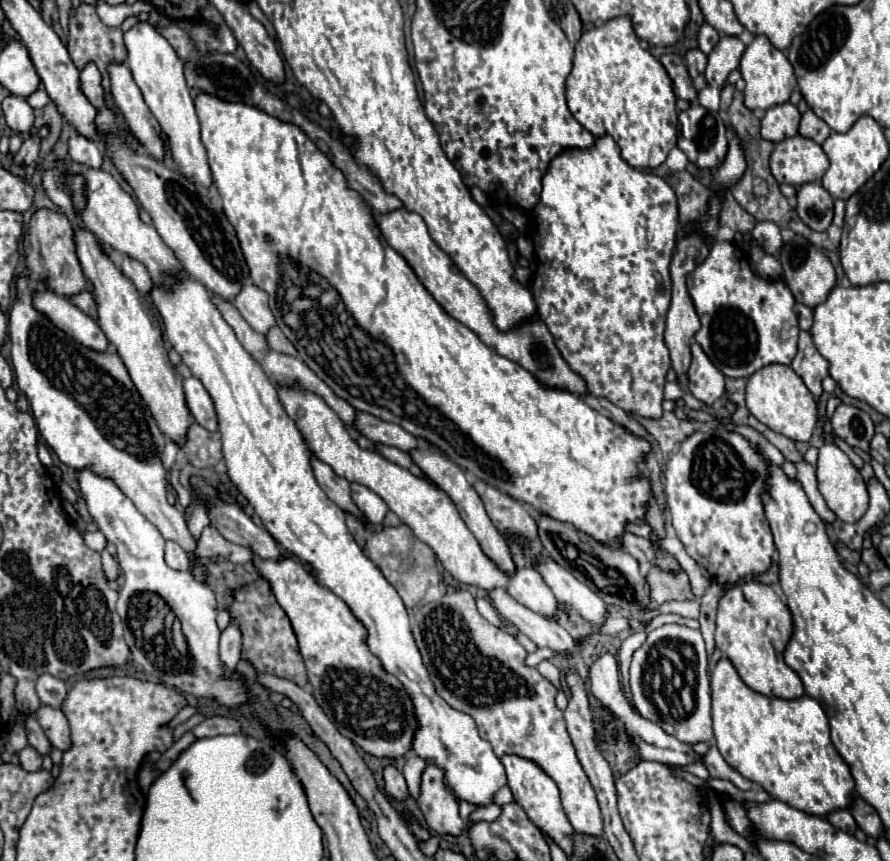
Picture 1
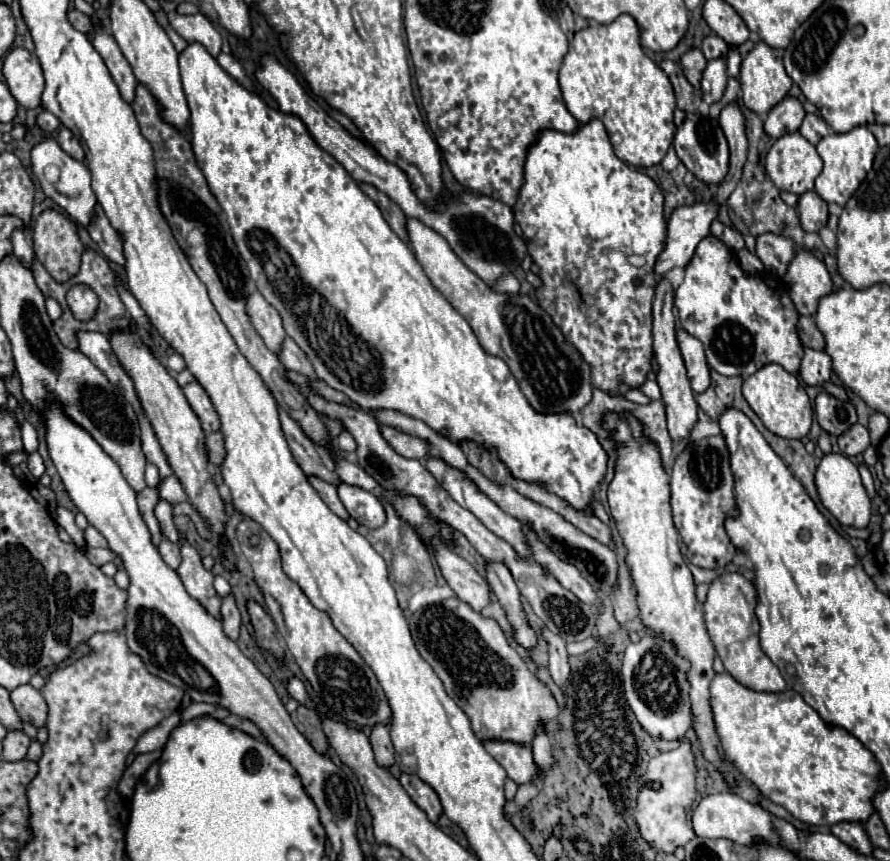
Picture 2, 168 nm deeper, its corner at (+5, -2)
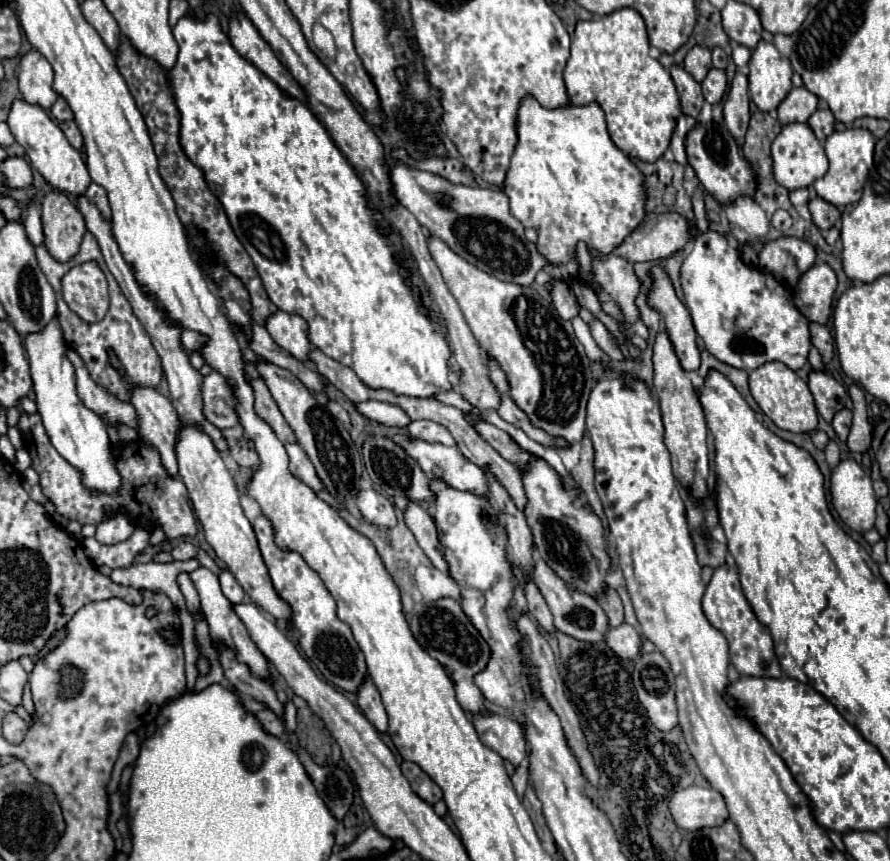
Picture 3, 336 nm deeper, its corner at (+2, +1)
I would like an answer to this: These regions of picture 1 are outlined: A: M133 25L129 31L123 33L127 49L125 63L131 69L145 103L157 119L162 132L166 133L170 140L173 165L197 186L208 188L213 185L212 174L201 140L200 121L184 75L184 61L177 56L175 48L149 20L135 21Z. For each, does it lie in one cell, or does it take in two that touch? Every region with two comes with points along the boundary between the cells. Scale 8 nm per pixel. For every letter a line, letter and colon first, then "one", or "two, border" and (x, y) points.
A: one

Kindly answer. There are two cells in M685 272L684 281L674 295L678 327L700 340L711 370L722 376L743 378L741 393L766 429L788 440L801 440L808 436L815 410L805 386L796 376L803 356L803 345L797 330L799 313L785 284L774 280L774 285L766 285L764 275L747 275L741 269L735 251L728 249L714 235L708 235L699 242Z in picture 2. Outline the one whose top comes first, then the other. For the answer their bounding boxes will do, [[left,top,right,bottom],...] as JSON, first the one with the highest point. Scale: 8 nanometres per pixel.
[[674,235,803,377],[741,364,815,440]]

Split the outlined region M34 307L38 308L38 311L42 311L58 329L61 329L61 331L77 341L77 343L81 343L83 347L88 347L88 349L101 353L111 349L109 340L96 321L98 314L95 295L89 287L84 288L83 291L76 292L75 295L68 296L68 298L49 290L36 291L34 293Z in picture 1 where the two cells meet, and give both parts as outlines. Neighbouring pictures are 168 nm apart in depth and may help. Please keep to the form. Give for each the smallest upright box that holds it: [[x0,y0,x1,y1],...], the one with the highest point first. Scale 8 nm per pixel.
[[68,287,98,320],[34,291,111,353]]

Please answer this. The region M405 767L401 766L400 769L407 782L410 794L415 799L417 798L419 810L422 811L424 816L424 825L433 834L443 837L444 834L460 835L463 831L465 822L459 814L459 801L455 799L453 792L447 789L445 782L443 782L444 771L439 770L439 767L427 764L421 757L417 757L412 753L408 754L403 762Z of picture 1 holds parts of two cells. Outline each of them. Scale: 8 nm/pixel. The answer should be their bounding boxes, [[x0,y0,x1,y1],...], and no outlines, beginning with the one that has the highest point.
[[400,753,428,799],[417,764,465,835]]

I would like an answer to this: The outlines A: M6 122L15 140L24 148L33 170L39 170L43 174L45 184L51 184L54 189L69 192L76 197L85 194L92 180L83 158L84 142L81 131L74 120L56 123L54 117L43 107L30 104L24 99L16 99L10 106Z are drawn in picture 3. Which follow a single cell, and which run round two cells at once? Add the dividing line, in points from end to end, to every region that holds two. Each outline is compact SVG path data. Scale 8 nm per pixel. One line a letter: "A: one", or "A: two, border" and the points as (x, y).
A: two, border (58, 123), (57, 125), (66, 139), (82, 152)

